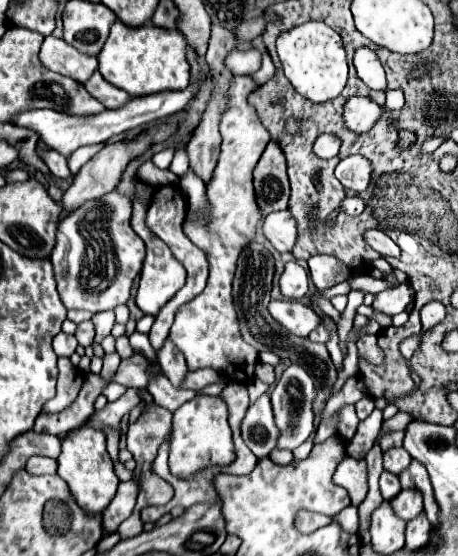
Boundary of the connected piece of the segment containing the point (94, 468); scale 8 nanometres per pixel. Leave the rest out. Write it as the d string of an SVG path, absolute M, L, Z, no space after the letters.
M86 424L76 430L70 430L68 436L62 440L62 454L58 456L58 474L66 480L76 502L86 512L102 512L114 498L116 488L120 484L118 476L114 474L110 454L106 450L104 432Z

